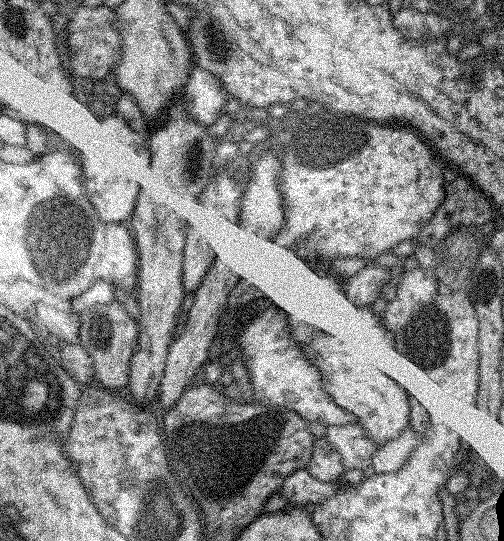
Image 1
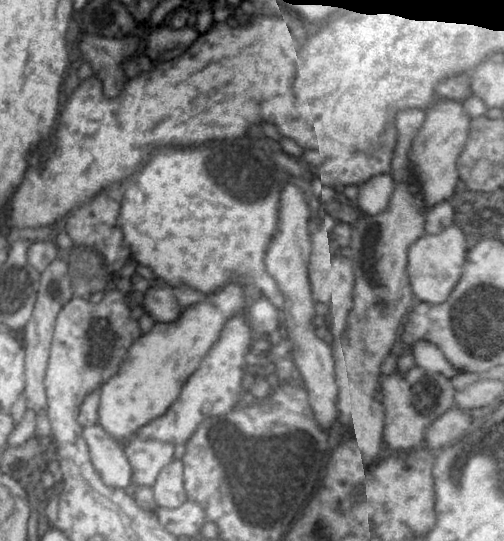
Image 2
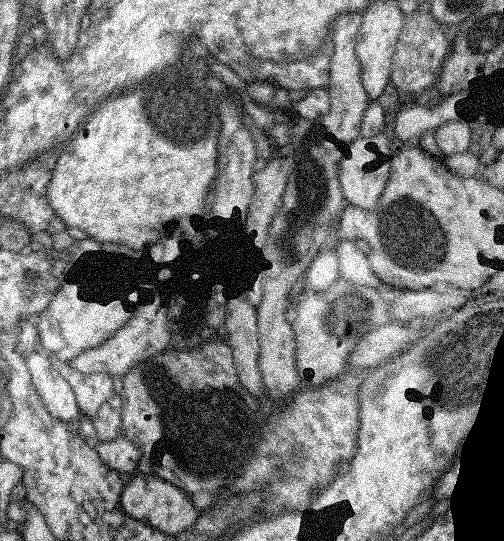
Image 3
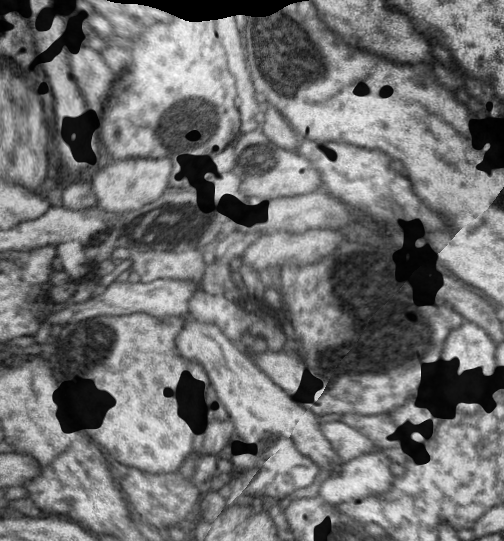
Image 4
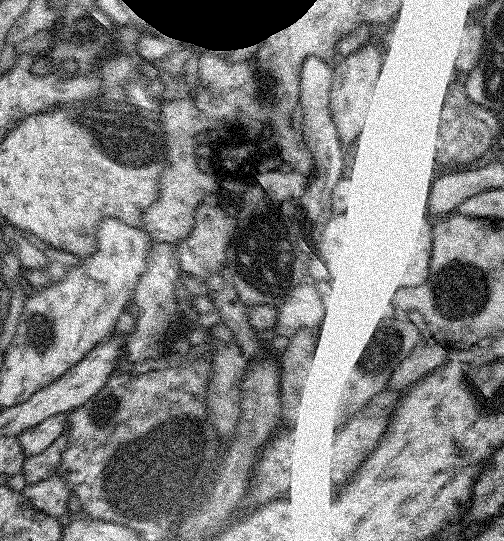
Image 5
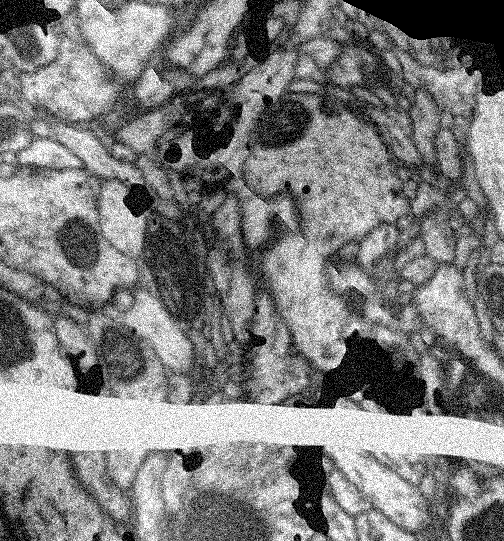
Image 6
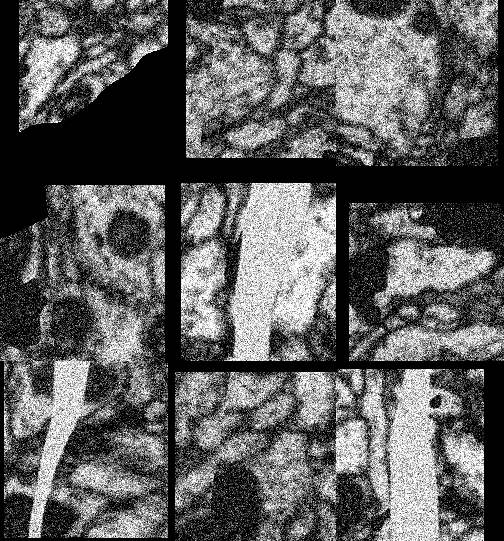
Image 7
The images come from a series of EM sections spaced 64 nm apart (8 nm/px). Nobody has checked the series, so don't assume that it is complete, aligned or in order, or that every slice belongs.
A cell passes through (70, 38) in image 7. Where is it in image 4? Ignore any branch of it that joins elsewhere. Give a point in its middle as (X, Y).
(244, 535)

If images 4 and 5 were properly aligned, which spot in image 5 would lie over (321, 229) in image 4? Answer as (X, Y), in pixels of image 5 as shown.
(238, 409)

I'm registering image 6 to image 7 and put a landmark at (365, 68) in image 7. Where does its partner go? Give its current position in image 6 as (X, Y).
(339, 171)

